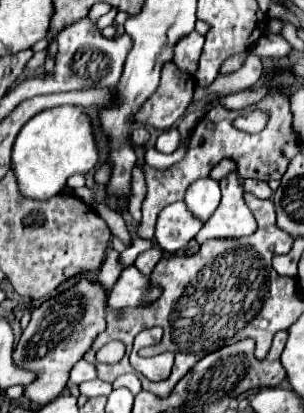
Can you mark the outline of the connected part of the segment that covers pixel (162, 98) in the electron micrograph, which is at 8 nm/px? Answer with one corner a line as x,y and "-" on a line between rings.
167,61
161,69
161,81
155,93
135,113
135,121
155,129
169,129
185,113
191,103
195,79
181,71
173,61

